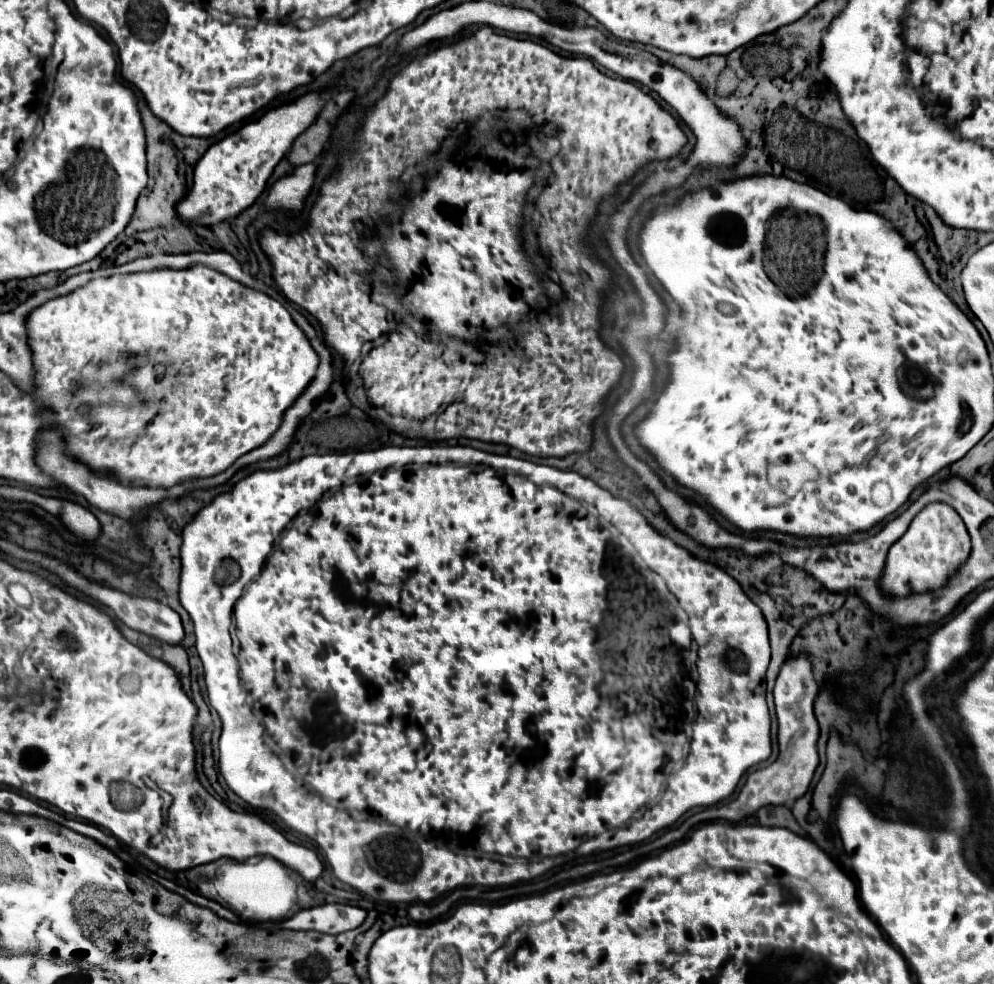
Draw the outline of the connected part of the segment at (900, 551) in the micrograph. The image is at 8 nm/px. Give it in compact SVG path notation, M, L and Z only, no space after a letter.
M932 502L916 514L906 534L890 548L888 566L884 570L882 586L888 594L908 596L914 592L934 590L946 582L946 578L968 558L970 536L962 518L946 502Z

